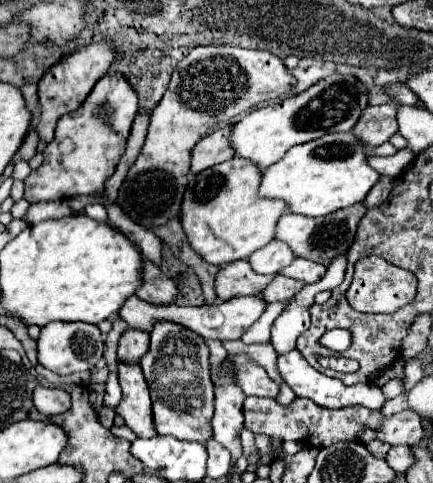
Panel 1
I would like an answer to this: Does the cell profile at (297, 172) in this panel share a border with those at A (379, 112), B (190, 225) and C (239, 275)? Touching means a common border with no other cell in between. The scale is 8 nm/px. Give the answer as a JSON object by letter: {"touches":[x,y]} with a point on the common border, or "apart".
{"A":{"touches":[359,140]},"B":{"touches":[267,198]},"C":"apart"}

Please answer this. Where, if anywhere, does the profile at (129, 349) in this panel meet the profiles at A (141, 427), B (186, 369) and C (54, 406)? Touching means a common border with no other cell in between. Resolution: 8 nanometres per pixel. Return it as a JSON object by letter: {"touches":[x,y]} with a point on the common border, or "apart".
{"A":{"touches":[128,362]},"B":{"touches":[147,347]},"C":"apart"}

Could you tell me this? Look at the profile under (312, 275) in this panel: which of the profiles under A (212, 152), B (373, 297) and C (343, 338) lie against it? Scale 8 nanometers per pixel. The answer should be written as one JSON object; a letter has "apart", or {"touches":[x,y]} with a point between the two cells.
{"A":"apart","B":"apart","C":"apart"}

